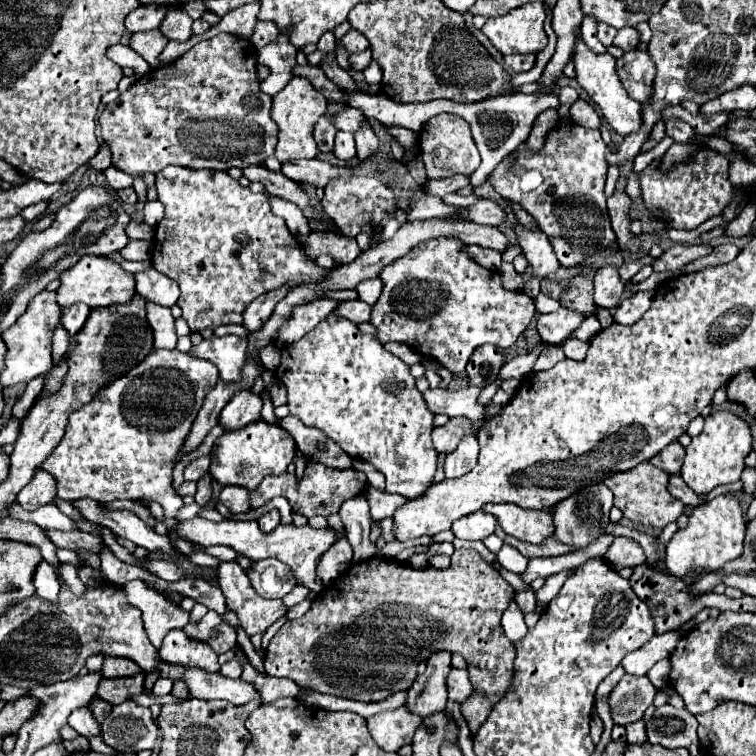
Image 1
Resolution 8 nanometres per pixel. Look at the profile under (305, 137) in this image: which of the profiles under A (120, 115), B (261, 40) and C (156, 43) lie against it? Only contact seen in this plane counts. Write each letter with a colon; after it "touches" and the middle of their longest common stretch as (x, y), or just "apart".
A: touches (275, 123)
B: apart
C: apart

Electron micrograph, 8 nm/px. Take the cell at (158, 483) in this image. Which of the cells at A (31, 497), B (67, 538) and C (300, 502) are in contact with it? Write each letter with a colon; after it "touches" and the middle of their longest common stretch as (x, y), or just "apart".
A: touches (52, 476)
B: apart
C: apart

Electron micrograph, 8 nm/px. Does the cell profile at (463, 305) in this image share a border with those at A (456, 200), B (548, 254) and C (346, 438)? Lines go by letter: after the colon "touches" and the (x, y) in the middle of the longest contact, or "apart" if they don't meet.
A: apart
B: touches (528, 294)
C: touches (379, 340)

